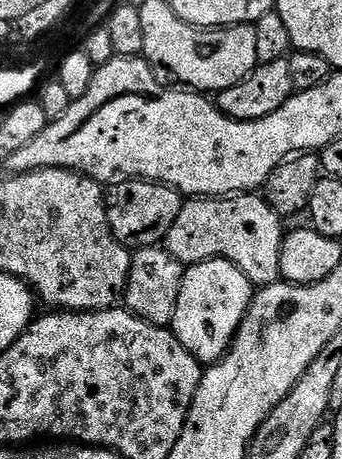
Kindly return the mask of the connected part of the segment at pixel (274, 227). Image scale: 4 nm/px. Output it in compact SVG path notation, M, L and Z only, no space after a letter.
M255 192L226 198L195 196L184 201L177 220L173 220L173 228L169 228L165 239L165 249L176 260L187 266L195 266L198 262L207 262L211 258L223 258L227 262L232 262L237 268L241 268L241 272L245 272L252 287L272 286L274 282L280 281L279 273L281 272L281 244L285 226L279 222L282 222L280 215L276 214L275 209Z

